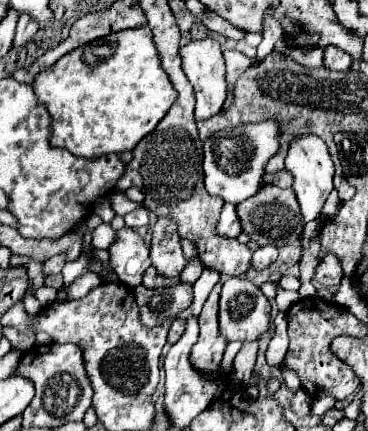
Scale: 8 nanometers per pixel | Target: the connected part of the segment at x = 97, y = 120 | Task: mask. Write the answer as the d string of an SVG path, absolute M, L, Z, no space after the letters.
M149 26L133 30L121 30L105 38L97 38L89 44L75 48L57 60L51 68L43 70L33 82L39 102L43 102L53 118L51 146L67 148L75 156L97 158L103 154L121 154L133 150L141 138L145 138L169 112L177 100L177 92L165 70L161 70L161 56L153 44L153 32Z

